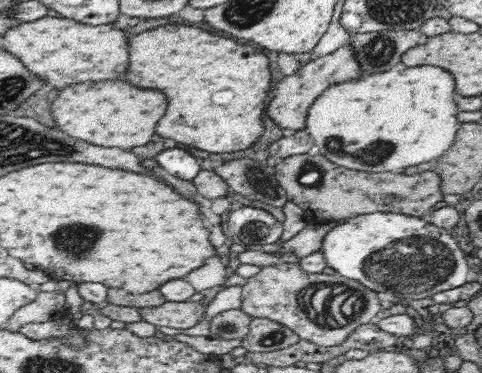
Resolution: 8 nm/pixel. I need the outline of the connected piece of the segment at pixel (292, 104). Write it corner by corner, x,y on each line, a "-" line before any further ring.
347,42
336,51
324,55
316,61
308,62
294,75
280,80
276,85
276,95
270,99
265,114
282,130
288,129
295,132
304,130
310,106
323,92
333,86
344,84
345,81
356,81
359,77
358,62
356,62
349,42

